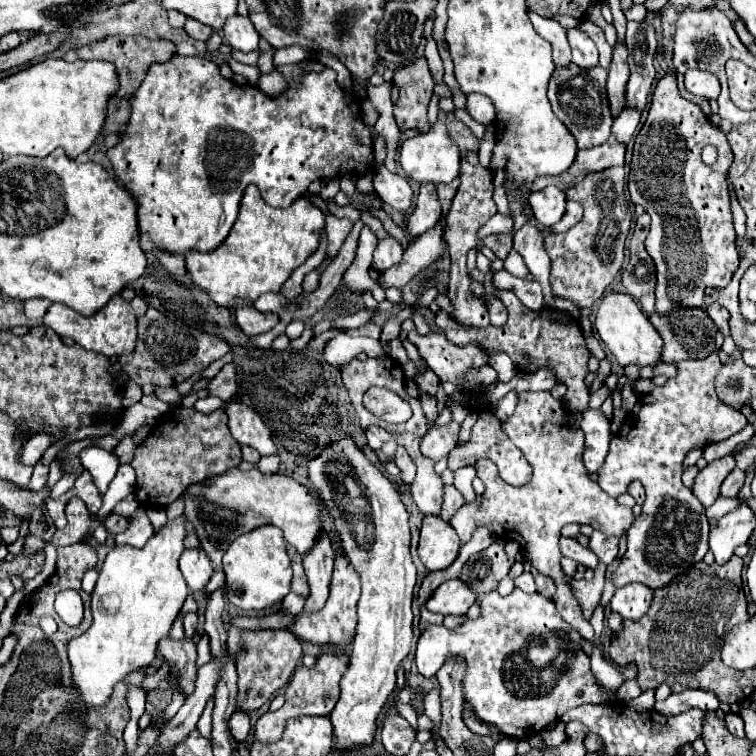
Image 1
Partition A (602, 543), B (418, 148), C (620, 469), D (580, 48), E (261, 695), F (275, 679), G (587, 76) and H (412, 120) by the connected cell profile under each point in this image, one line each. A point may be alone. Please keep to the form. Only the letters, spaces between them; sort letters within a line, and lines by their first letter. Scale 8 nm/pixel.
A
B
C
D
E F
G
H

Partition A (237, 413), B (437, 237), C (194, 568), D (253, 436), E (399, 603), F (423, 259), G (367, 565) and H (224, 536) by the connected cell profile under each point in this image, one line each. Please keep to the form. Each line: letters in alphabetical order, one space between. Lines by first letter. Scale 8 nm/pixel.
A D
B F
C
E G
H

